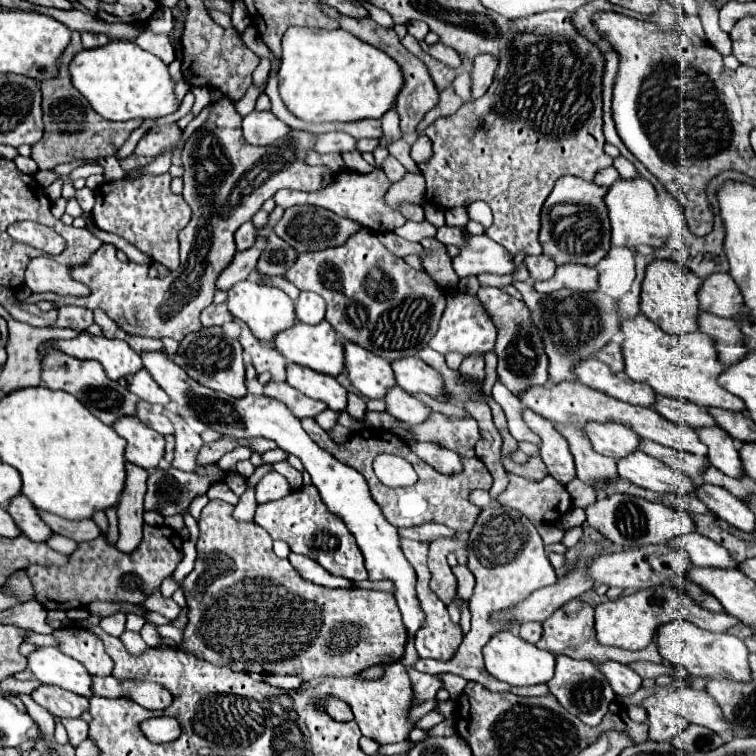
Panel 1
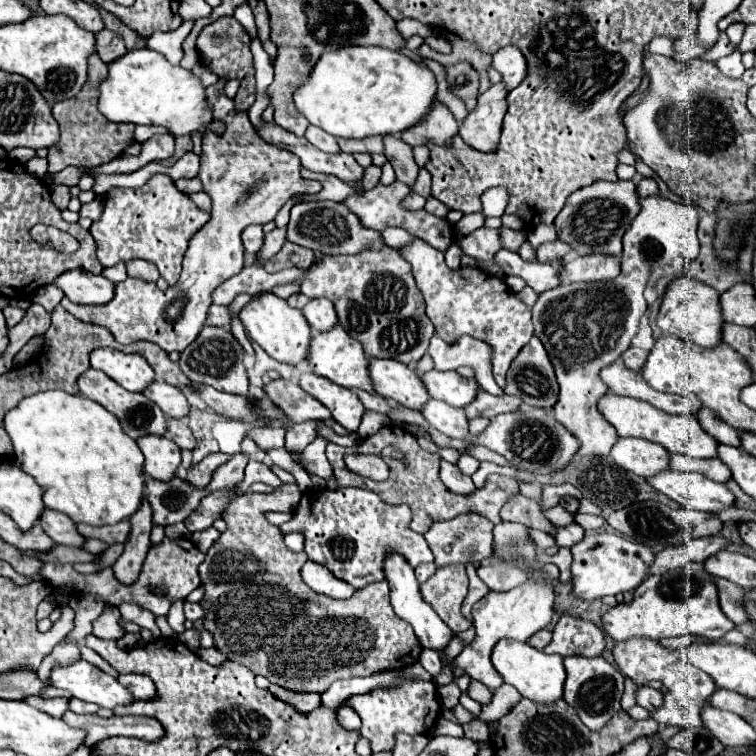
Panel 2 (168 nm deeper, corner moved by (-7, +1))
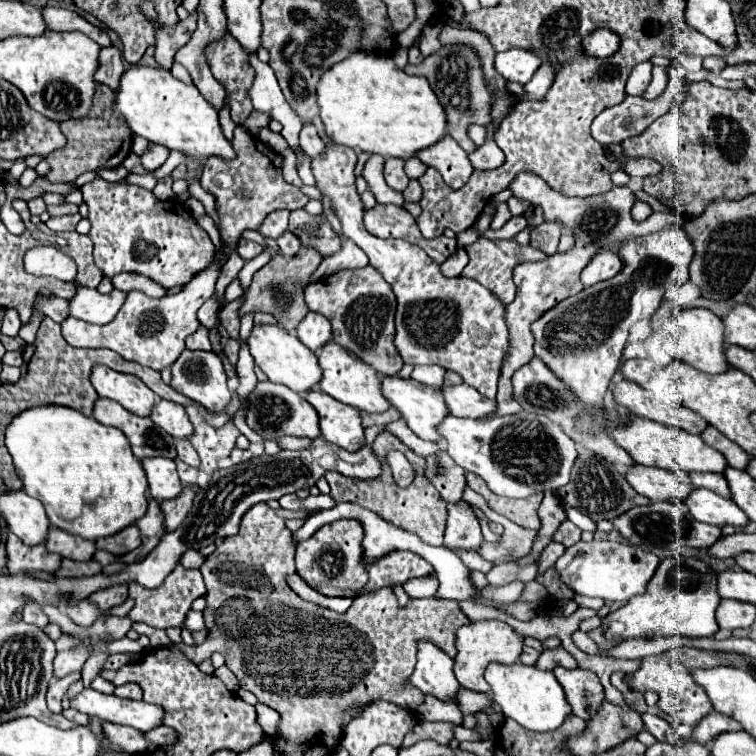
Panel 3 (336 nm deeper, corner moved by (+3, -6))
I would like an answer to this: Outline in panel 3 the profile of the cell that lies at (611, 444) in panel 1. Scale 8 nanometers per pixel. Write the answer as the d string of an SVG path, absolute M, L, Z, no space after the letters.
M634 465L626 469L626 481L650 501L676 501L684 503L688 493L694 489L692 481L684 473L668 473L664 469L652 469Z

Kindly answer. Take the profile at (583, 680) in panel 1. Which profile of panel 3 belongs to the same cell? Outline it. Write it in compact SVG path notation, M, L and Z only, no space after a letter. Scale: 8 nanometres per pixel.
M556 667L554 675L558 683L564 687L572 713L582 717L584 721L594 717L604 699L604 687L600 679L596 677L596 673L588 669L580 669L580 667L572 671L564 667Z

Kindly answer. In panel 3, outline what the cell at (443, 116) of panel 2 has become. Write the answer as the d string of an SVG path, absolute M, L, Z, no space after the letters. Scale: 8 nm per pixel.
M448 135L442 141L438 141L436 145L422 149L416 157L424 165L434 167L452 189L464 187L468 183L470 175L474 173L474 167L470 163L466 151Z

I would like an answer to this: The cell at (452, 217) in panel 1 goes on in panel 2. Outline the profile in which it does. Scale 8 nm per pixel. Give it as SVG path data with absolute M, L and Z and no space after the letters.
M488 188L480 196L480 202L482 202L482 210L480 210L482 216L502 216L508 204L508 192L506 188Z

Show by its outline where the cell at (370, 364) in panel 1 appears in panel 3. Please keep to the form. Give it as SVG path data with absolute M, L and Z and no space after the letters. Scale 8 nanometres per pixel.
M384 377L382 389L392 407L402 413L402 419L418 437L432 443L442 441L440 433L436 433L436 425L450 415L444 405L442 389L426 387L400 377Z

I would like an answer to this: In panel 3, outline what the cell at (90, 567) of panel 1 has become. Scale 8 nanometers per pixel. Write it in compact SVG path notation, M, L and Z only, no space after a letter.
M178 565L160 587L156 589L144 589L136 583L130 583L130 599L134 599L134 609L130 611L130 619L132 621L142 621L150 627L156 629L168 629L168 627L180 627L184 629L184 621L186 621L186 613L192 607L192 601L198 597L206 595L206 587L202 581L202 573L198 569L184 569L182 565Z

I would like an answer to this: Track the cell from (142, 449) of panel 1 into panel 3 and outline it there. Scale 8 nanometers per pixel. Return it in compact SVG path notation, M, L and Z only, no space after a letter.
M150 457L150 459L142 459L142 465L150 483L150 495L154 499L162 501L162 499L172 499L180 495L182 483L172 459Z

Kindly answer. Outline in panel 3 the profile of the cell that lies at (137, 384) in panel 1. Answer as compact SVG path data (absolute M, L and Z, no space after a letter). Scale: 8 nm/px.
M164 399L158 401L150 419L156 425L160 425L166 433L170 433L174 439L188 439L194 433L184 407L176 405L172 401L164 401Z

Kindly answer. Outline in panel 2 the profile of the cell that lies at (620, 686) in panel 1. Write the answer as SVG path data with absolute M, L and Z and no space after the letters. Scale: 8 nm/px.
M646 684L636 686L636 704L652 712L652 710L660 708L660 704L662 704L662 694L660 694L658 690L646 686Z

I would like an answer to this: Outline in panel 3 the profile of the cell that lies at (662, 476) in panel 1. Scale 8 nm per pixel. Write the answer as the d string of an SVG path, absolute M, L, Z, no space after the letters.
M694 489L686 501L686 507L698 521L716 527L746 527L750 523L746 513L732 499L724 499L708 489Z

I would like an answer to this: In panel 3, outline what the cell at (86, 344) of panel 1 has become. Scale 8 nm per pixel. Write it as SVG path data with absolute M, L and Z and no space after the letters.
M96 367L92 371L92 385L100 397L120 403L124 409L138 417L150 417L152 405L156 405L156 393L148 389L138 377L112 371L108 367Z

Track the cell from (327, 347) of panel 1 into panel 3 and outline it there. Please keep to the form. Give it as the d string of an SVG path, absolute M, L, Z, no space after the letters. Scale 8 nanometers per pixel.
M330 341L324 345L324 349L320 349L318 361L320 361L320 367L324 371L324 377L320 381L320 389L324 393L332 395L334 399L338 399L340 403L352 405L352 407L356 407L360 411L368 411L368 413L382 413L382 411L392 407L388 403L388 399L384 397L384 393L380 393L382 375L376 369L372 369L368 363L360 361L354 353L348 353L348 349Z

